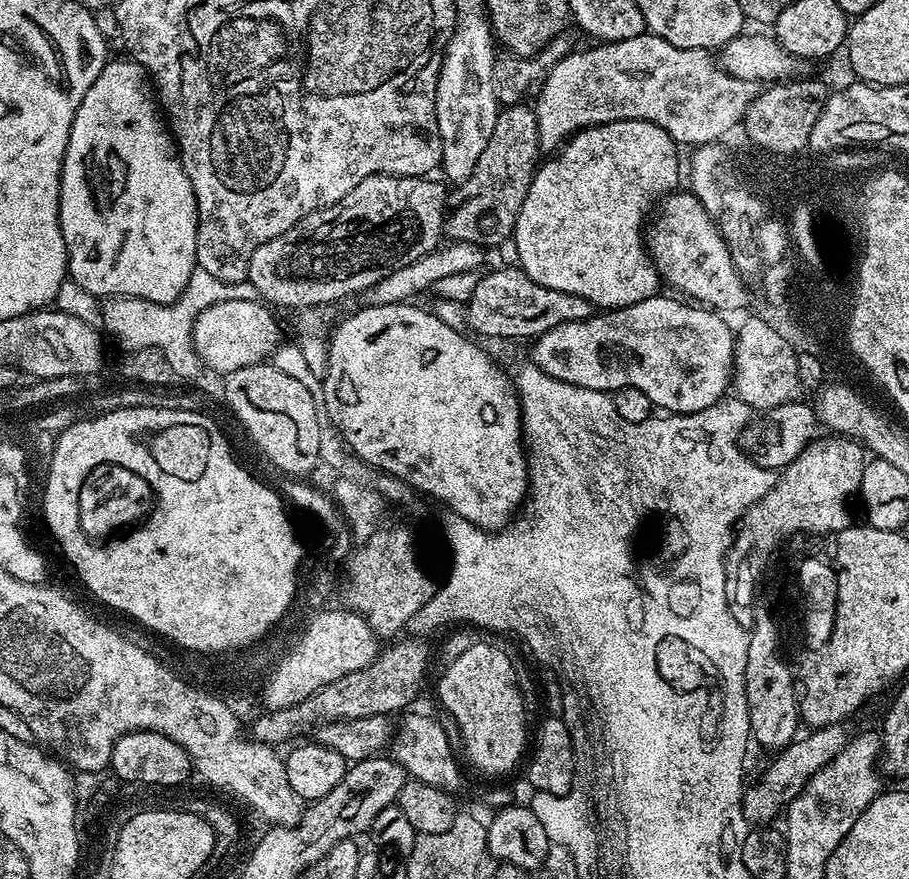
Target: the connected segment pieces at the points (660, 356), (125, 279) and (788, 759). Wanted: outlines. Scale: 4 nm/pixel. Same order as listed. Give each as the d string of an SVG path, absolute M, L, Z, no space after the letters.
M657 294L648 299L643 299L642 302L635 303L634 306L626 308L611 309L605 312L593 314L586 319L578 322L560 323L553 330L548 330L546 334L535 337L531 343L532 356L531 363L536 364L546 374L551 377L556 377L560 381L570 382L572 385L578 385L579 388L594 389L596 392L609 393L622 388L630 388L642 391L650 398L652 404L660 410L665 410L673 415L684 415L686 413L696 413L698 410L708 409L710 406L723 399L725 392L729 389L732 378L732 360L735 352L735 335L732 332L726 321L719 313L713 309L697 306L688 302L686 304L665 294Z
M131 58L124 60L109 59L98 78L86 90L82 102L76 111L76 117L70 130L70 138L64 155L64 165L60 175L60 229L68 251L68 276L83 292L94 298L110 296L133 296L149 300L155 304L172 304L186 290L190 282L190 274L196 267L196 231L198 230L198 214L196 213L196 195L190 186L188 171L184 168L183 159L161 109L154 95L150 77L141 64Z
M831 724L828 727L813 729L808 736L799 737L787 747L781 749L772 764L767 768L760 788L755 792L745 791L742 800L744 814L750 822L768 822L779 811L780 813L791 804L792 800L807 786L810 778L824 765L828 765L850 742L847 725Z

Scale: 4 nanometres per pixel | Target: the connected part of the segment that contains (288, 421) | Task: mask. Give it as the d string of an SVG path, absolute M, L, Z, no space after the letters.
M265 362L262 364L251 364L250 366L246 366L242 370L234 370L233 372L227 373L226 379L228 380L224 384L224 400L228 403L228 408L233 412L234 415L240 419L240 424L242 427L248 431L248 436L253 440L254 443L257 444L258 447L264 451L264 456L269 460L270 463L273 464L276 468L281 468L282 471L288 472L289 477L292 478L300 478L304 475L303 472L312 472L316 468L316 463L321 463L322 460L322 439L320 440L320 416L322 420L322 412L318 407L318 400L312 397L312 392L307 387L309 386L305 381L299 380L298 378L294 378L290 374L286 374L282 370L278 370L275 368L271 362Z

